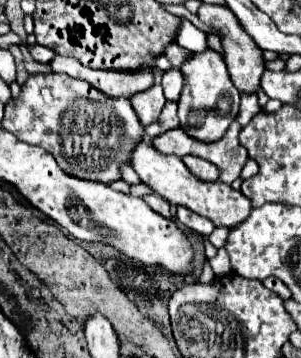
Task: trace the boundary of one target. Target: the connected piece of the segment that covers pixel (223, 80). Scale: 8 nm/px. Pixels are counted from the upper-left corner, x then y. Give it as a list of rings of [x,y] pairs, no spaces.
[[[211,48],[201,54],[193,54],[181,66],[181,72],[185,78],[185,88],[179,98],[179,128],[183,128],[189,138],[199,142],[217,142],[223,138],[239,112],[239,92],[231,86],[223,56]]]

